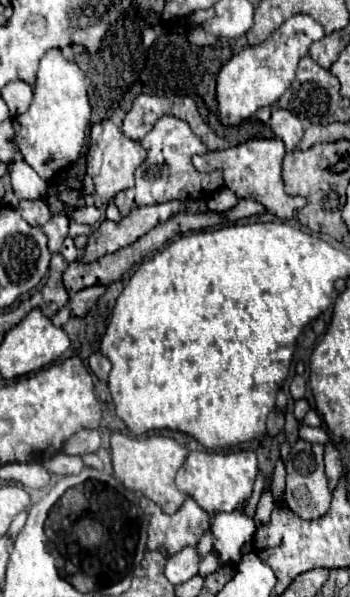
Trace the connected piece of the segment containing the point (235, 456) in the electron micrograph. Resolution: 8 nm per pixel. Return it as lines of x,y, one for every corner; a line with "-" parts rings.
252,450
238,452
190,452
186,462
176,474
176,486
180,492
192,496
200,508
208,514
232,512
238,504
246,502
252,494
254,480
258,474
256,454

